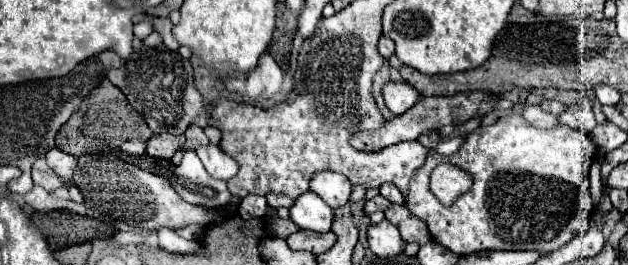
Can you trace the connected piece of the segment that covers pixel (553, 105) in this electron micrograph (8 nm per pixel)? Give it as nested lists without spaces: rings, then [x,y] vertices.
[[[544,99],[544,101],[540,103],[540,107],[542,107],[546,113],[552,113],[552,115],[560,115],[560,113],[564,113],[564,111],[568,109],[564,103],[554,101],[554,99]]]

